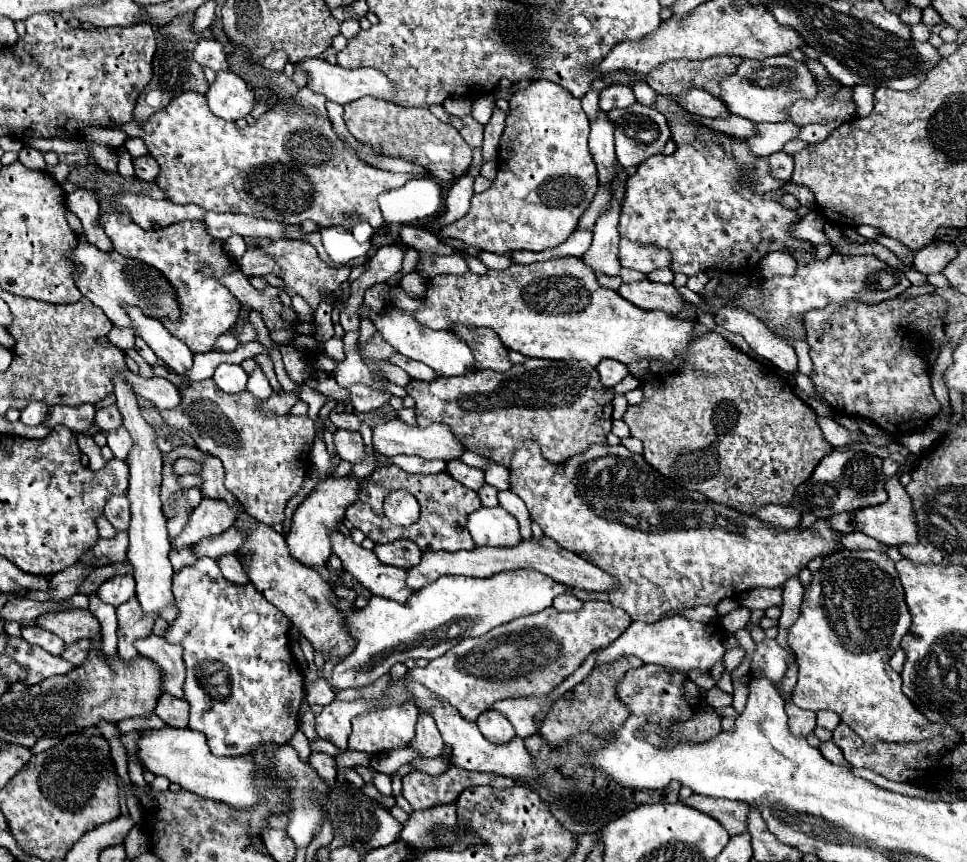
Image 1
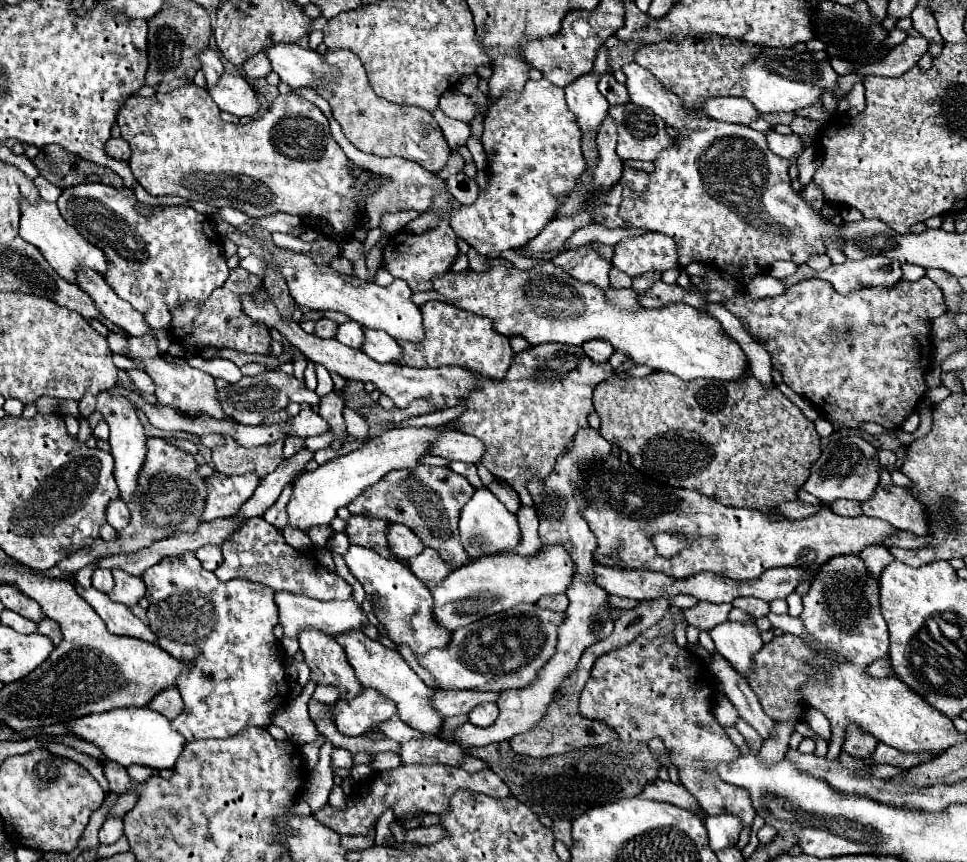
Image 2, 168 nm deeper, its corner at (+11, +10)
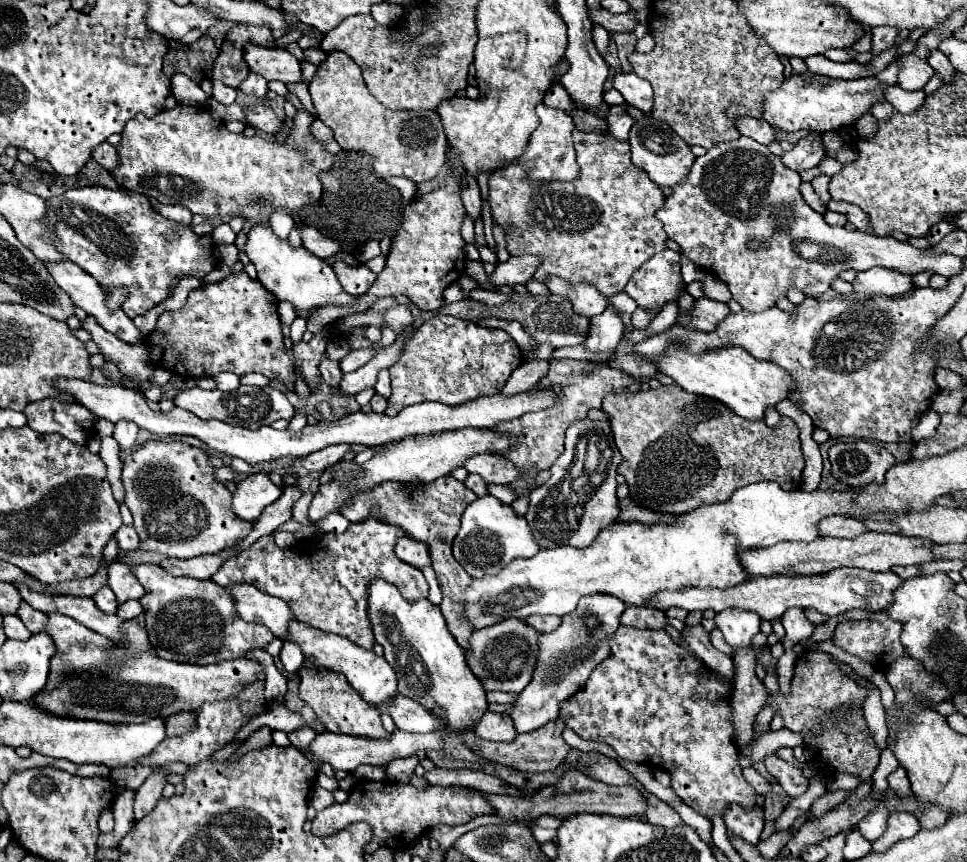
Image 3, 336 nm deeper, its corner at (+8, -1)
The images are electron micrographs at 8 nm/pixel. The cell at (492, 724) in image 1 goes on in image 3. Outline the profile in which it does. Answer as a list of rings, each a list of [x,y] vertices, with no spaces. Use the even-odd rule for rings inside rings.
[[[486,712],[480,718],[474,732],[480,738],[492,740],[492,742],[512,742],[516,736],[512,718],[508,714],[496,714],[496,712]]]

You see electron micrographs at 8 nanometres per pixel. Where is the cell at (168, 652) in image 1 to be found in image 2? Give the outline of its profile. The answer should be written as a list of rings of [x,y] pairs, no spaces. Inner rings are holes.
[[[77,587],[77,593],[95,609],[95,613],[105,621],[107,631],[113,635],[125,635],[125,637],[137,637],[149,643],[157,643],[155,633],[139,621],[125,605],[109,601],[109,597],[97,589],[81,589]]]

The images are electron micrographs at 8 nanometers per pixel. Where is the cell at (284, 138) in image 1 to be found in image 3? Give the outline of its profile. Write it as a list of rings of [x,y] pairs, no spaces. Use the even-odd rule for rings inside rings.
[[[178,104],[176,108],[164,110],[154,118],[138,114],[132,120],[128,120],[122,132],[122,140],[116,146],[118,168],[112,170],[112,176],[114,180],[118,180],[120,188],[140,192],[164,204],[180,204],[188,208],[192,214],[224,216],[228,212],[240,212],[246,220],[254,220],[260,224],[268,222],[270,214],[280,206],[294,216],[296,210],[300,210],[302,206],[320,200],[322,184],[318,180],[318,174],[330,170],[334,160],[334,156],[326,152],[324,146],[310,134],[312,120],[312,114],[300,110],[294,116],[294,124],[286,140],[268,142],[260,136],[246,138],[244,134],[228,132],[226,126],[222,122],[216,122],[208,110],[202,110],[202,106]]]

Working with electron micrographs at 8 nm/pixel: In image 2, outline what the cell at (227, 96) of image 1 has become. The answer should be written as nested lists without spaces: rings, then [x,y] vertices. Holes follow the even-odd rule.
[[[223,73],[217,85],[207,87],[207,93],[221,111],[233,113],[237,117],[253,117],[259,111],[259,101],[255,91],[241,75]]]

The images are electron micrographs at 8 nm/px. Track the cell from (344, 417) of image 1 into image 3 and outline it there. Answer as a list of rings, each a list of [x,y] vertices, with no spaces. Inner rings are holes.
[[[240,386],[236,392],[220,392],[220,390],[202,390],[202,388],[190,388],[190,390],[182,390],[174,396],[174,406],[184,408],[192,414],[196,414],[202,420],[222,420],[240,428],[262,428],[262,426],[270,426],[274,420],[290,420],[294,416],[294,406],[286,400],[286,394],[282,394],[276,388],[264,386],[264,388],[256,388],[256,386]]]

